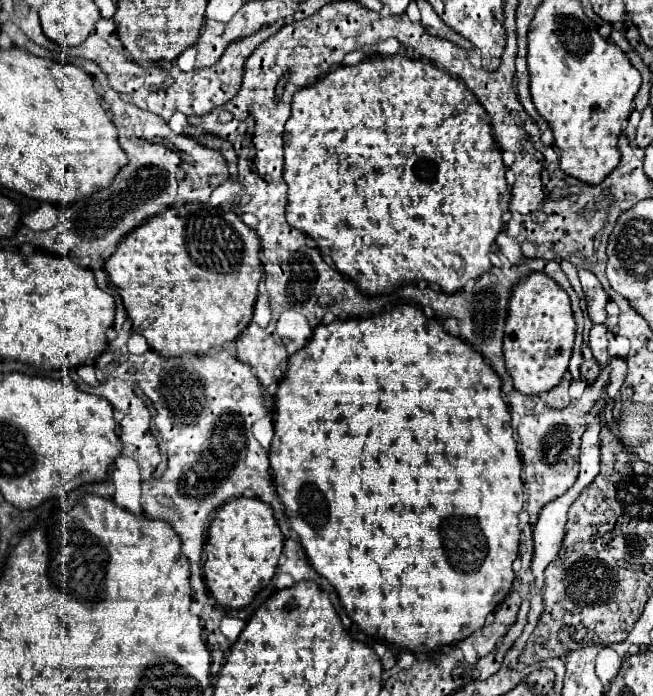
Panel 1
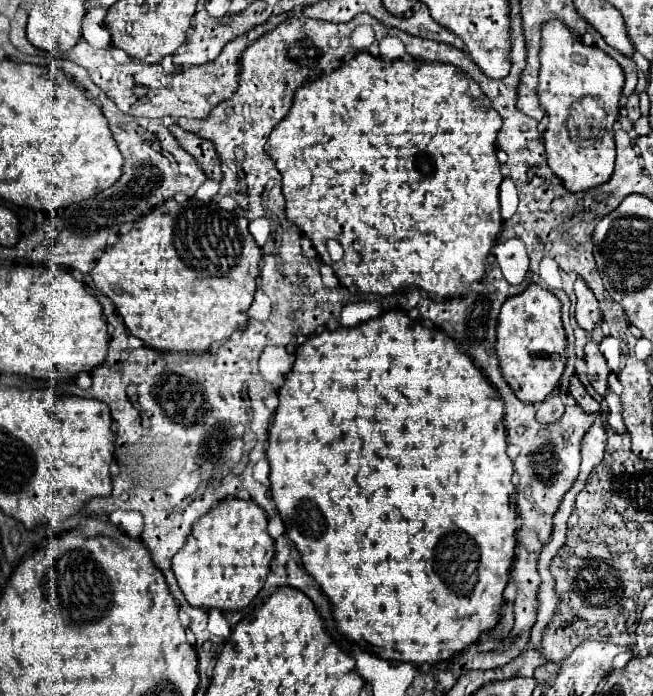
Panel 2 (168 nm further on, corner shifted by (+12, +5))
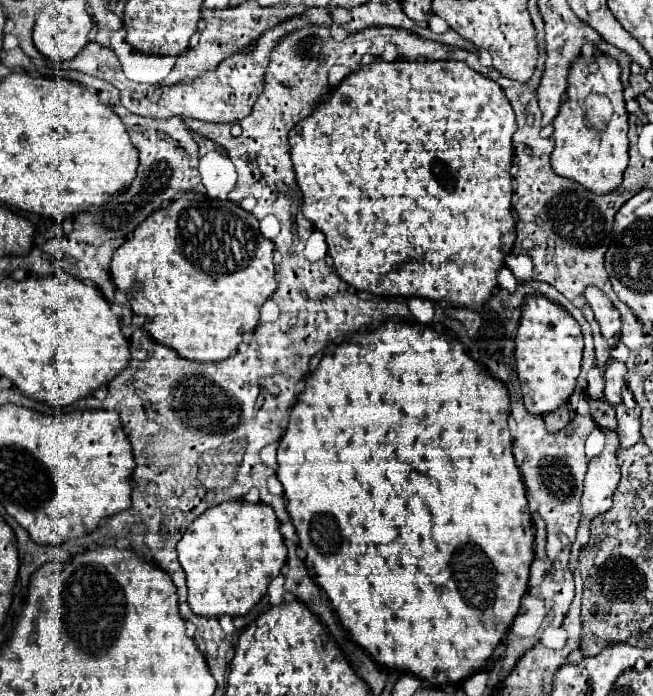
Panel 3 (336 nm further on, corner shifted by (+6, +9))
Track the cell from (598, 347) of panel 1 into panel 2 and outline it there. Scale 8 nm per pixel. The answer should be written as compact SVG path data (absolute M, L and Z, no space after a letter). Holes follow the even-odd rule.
M590 338L588 344L586 344L586 348L584 348L584 352L586 352L584 360L586 360L586 366L588 366L590 384L594 386L594 390L596 390L598 394L604 396L606 386L608 386L608 372L610 372L610 368L608 368L608 364L606 364L602 352L598 350L598 342L594 342L594 340Z

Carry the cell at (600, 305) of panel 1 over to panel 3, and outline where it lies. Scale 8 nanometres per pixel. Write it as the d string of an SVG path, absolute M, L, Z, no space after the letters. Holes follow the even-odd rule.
M586 288L584 292L586 300L590 302L594 316L600 324L600 332L604 338L612 338L620 332L622 328L622 320L620 320L620 312L612 306L612 302L598 290L598 288Z

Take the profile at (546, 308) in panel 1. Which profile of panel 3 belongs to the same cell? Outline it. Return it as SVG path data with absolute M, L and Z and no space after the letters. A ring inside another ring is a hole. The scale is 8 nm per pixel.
M544 296L526 298L516 332L516 370L524 408L530 414L546 416L568 402L580 374L582 350L584 342L580 324L562 306Z

